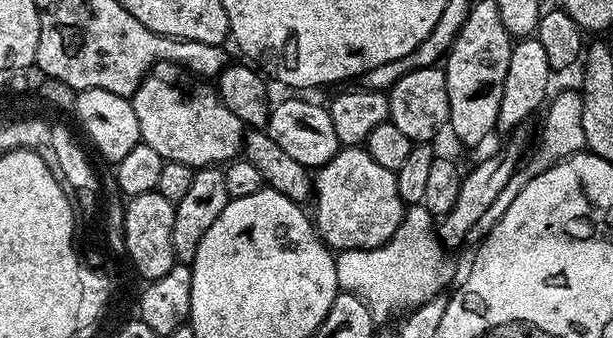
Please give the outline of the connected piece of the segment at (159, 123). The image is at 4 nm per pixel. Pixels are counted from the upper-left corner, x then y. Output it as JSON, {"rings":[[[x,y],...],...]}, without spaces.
{"rings":[[[159,74],[148,75],[135,95],[130,97],[142,143],[153,146],[165,162],[181,162],[192,170],[223,166],[240,155],[245,126],[237,114],[231,113],[220,102],[214,87],[206,88],[203,82],[178,84],[175,80],[155,75]]]}

